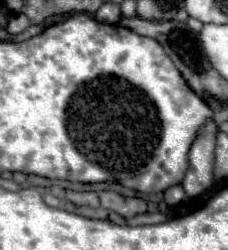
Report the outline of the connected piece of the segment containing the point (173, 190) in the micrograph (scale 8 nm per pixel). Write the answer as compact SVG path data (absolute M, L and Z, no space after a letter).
M173 185L173 187L169 187L165 191L165 203L171 205L171 207L173 205L179 205L183 199L185 199L185 191L183 191L181 185Z

